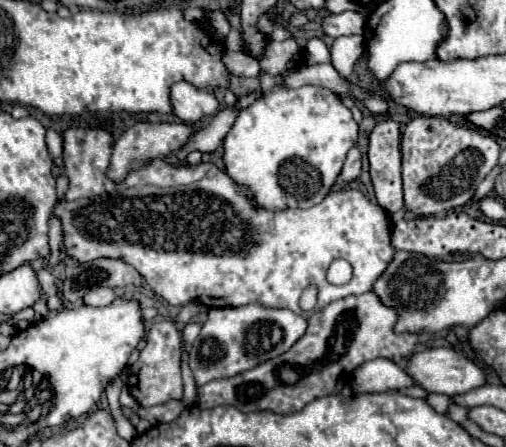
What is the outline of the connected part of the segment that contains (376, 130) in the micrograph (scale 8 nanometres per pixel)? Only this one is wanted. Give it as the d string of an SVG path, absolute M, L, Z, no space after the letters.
M387 119L381 121L373 127L369 133L369 173L371 173L371 183L375 189L377 203L387 211L387 213L397 213L403 209L403 187L401 176L401 123Z

